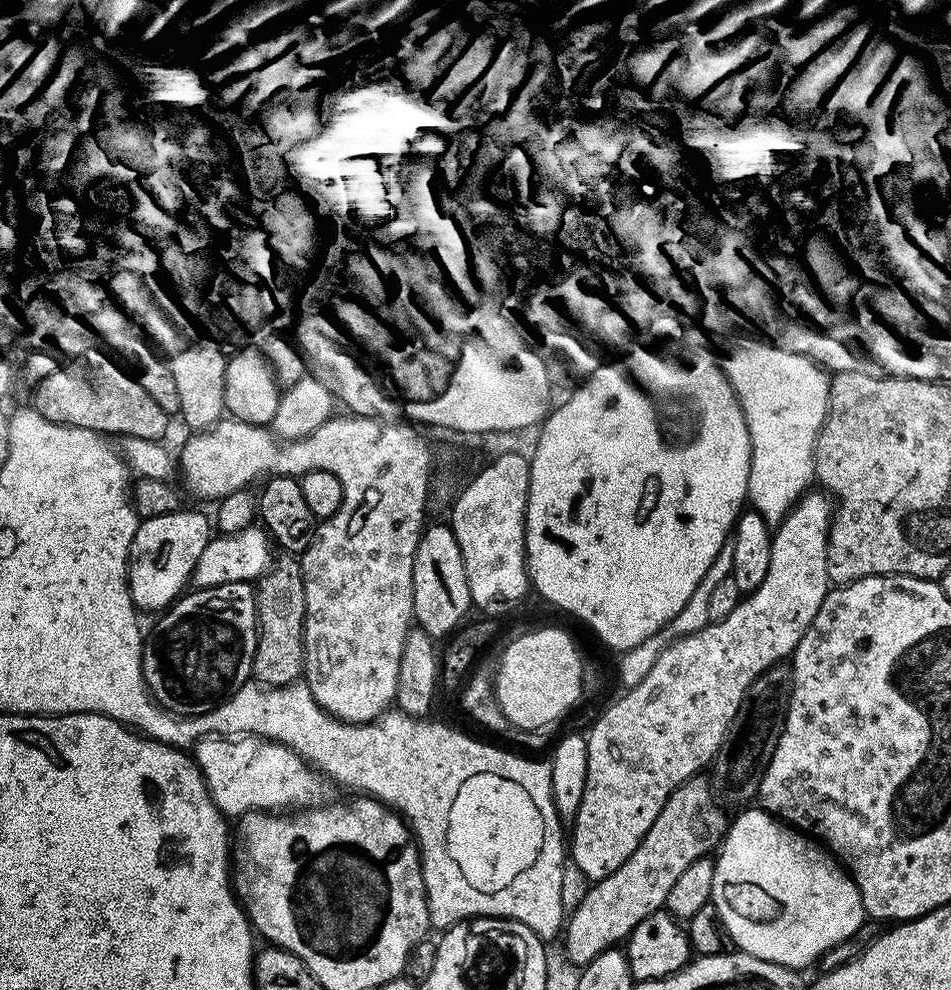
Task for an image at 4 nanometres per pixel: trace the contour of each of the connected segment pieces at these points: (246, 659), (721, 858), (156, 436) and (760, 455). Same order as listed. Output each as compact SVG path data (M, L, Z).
M249 581L185 591L175 604L159 613L157 620L160 621L144 640L141 664L144 685L161 708L176 716L197 716L249 683L256 649L256 589Z
M753 806L742 811L736 818L735 816L729 823L729 829L725 832L725 837L717 853L718 858L714 860L714 890L712 891L711 903L718 910L722 917L722 922L726 925L726 930L732 938L733 945L741 952L746 952L752 957L762 958L763 961L774 962L783 968L793 970L804 970L804 967L815 965L820 956L833 946L841 944L849 937L857 935L862 922L865 923L866 917L862 906L861 894L856 883L851 876L839 864L839 861L831 858L831 855L811 837L779 821L775 816L769 815L767 811L759 806Z
M107 351L104 352L83 352L54 370L54 374L42 378L34 388L36 412L55 424L85 428L110 438L129 435L163 441L163 436L168 432L169 413L164 412L162 406L150 398L150 394L146 394L140 381L123 363L117 362Z
M755 339L742 340L729 350L726 371L750 430L752 457L747 503L751 511L762 514L769 526L776 526L788 517L797 500L813 487L816 474L816 439L824 425L824 419L828 416L828 395L832 385L829 373L810 358L782 350L763 339Z

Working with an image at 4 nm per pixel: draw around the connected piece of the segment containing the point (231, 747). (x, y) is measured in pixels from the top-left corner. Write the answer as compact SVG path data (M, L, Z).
M258 736L205 738L195 745L194 759L204 776L212 800L228 818L239 818L245 812L253 810L284 810L287 809L284 808L287 804L293 804L293 809L303 810L309 806L319 805L325 799L325 777L297 752L291 752L285 744L276 744L273 740L262 740Z

